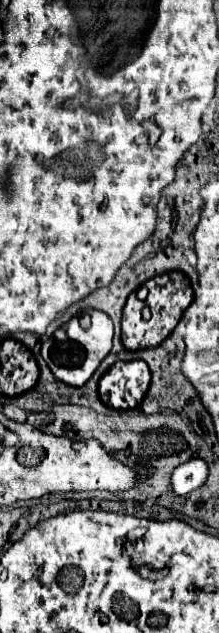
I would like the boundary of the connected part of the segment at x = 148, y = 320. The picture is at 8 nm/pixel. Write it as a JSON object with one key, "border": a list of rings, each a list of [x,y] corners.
{"border":[[[166,272],[154,276],[144,286],[148,288],[146,300],[140,300],[136,294],[130,294],[122,310],[122,344],[126,350],[142,350],[162,344],[176,328],[182,318],[182,312],[190,306],[194,298],[190,282],[182,272]]]}

